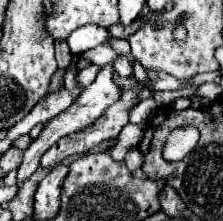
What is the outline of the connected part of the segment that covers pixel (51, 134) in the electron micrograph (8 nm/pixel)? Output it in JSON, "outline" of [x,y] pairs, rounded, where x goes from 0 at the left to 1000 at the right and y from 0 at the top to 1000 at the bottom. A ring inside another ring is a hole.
{"outline":[[[484,294],[484,303],[457,303],[457,321],[448,321],[448,339],[430,348],[430,367],[368,412],[368,430],[350,439],[350,457],[323,466],[287,511],[269,511],[260,529],[242,529],[233,548],[206,557],[197,593],[179,602],[179,620],[152,629],[143,656],[108,683],[108,729],[99,729],[90,765],[81,765],[81,837],[99,837],[99,819],[126,810],[126,801],[179,756],[179,710],[188,710],[269,620],[314,611],[314,602],[332,602],[332,593],[359,593],[359,575],[395,575],[395,557],[422,557],[422,548],[466,511],[466,484],[493,484],[502,466],[520,466],[520,448],[538,448],[538,412],[547,412],[547,403],[502,367],[502,321],[511,321],[511,312],[502,312],[493,294]]]}

